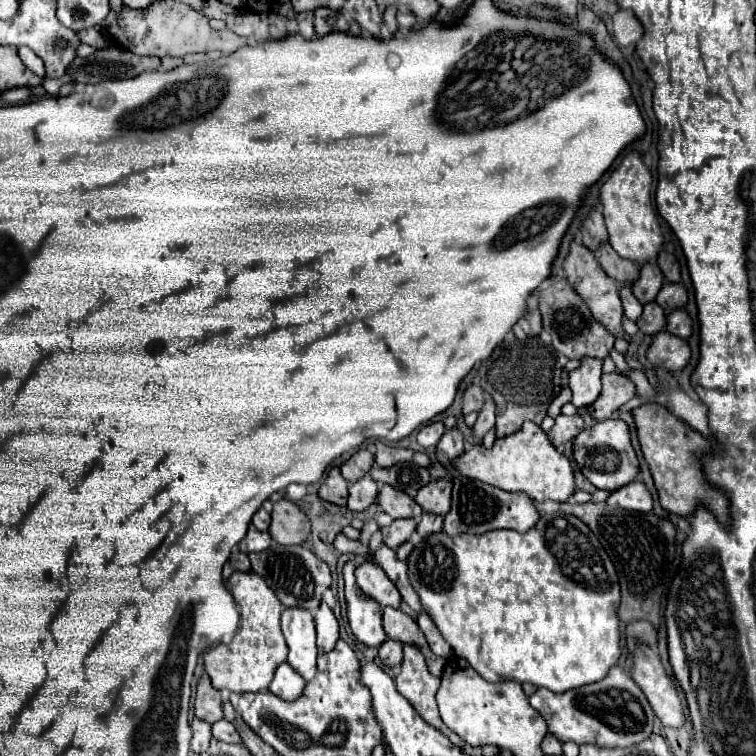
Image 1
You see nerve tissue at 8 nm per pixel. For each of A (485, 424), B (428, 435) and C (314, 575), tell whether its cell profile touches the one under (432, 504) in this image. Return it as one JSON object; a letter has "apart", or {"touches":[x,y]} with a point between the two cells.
{"A":"apart","B":"apart","C":"apart"}

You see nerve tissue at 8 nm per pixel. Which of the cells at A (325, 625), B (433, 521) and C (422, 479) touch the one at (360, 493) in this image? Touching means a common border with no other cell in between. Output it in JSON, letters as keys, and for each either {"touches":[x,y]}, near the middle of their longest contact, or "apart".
{"A":"apart","B":"apart","C":{"touches":[373,480]}}

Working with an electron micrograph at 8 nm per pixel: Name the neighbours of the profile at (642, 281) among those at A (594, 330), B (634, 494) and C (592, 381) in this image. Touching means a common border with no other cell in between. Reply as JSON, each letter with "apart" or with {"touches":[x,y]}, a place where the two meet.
{"A":"apart","B":"apart","C":"apart"}

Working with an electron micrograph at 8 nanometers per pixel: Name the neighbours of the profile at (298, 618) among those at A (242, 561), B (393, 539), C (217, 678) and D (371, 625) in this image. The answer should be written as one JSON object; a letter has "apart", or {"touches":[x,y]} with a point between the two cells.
{"A":"apart","B":"apart","C":{"touches":[283,634]},"D":"apart"}

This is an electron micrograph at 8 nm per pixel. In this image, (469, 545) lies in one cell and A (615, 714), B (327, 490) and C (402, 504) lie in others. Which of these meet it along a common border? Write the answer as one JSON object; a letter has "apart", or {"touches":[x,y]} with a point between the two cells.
{"A":{"touches":[579,686]},"B":"apart","C":"apart"}

